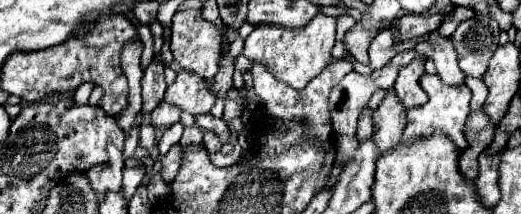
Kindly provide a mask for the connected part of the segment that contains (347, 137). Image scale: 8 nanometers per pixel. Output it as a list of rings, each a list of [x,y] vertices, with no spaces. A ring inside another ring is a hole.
[[[408,50],[408,52],[402,52],[402,54],[396,54],[386,66],[374,70],[370,76],[362,76],[362,74],[356,74],[356,72],[350,72],[344,76],[344,80],[334,86],[332,94],[330,94],[330,116],[332,116],[332,126],[334,126],[334,132],[336,134],[335,144],[336,153],[338,156],[342,156],[344,160],[336,162],[336,166],[332,168],[330,172],[330,178],[338,178],[340,172],[346,168],[346,164],[352,160],[352,156],[356,154],[356,148],[358,148],[358,138],[356,138],[356,122],[358,122],[358,116],[360,116],[360,110],[368,104],[370,96],[382,88],[382,90],[388,90],[392,88],[396,76],[398,76],[398,70],[400,66],[406,66],[412,58],[416,58],[418,54],[414,50]]]

